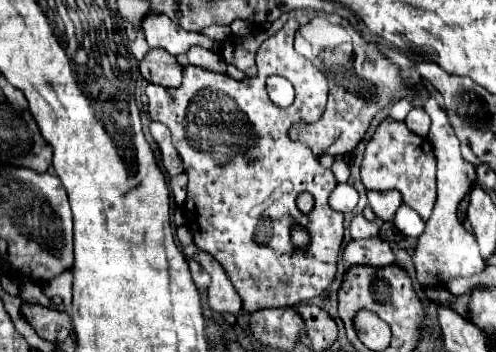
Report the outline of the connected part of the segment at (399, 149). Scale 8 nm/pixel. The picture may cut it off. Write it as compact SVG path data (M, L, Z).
M383 120L365 148L361 162L361 182L367 190L401 192L403 202L411 206L423 220L427 220L435 204L435 154L431 142L413 134L403 122Z

